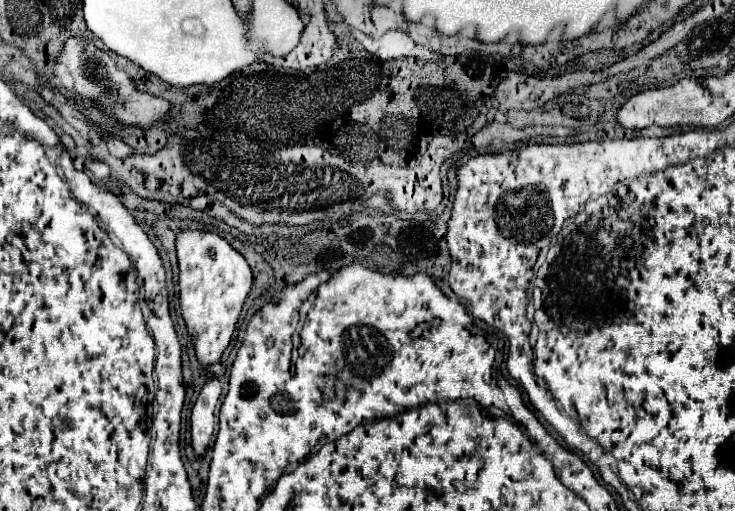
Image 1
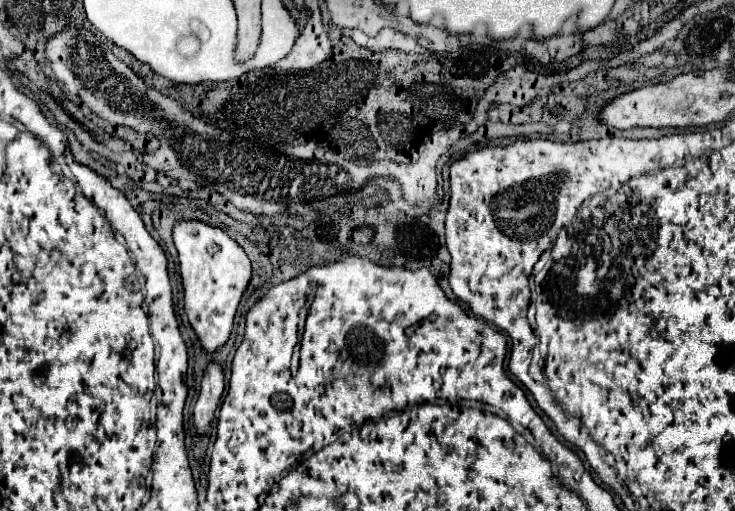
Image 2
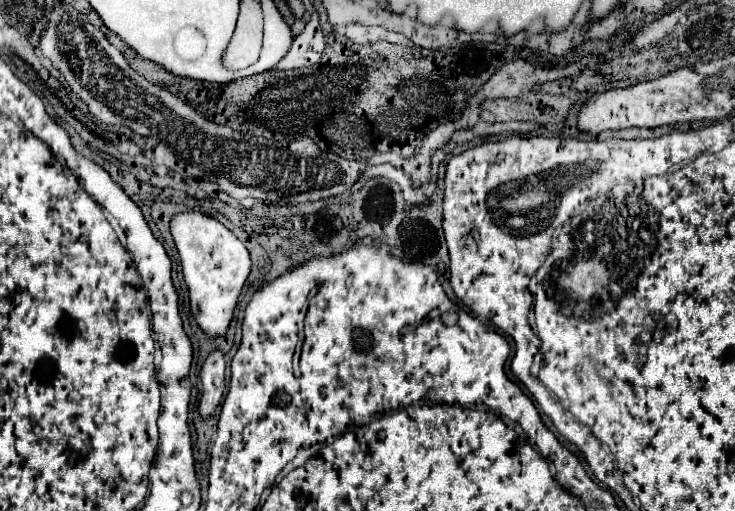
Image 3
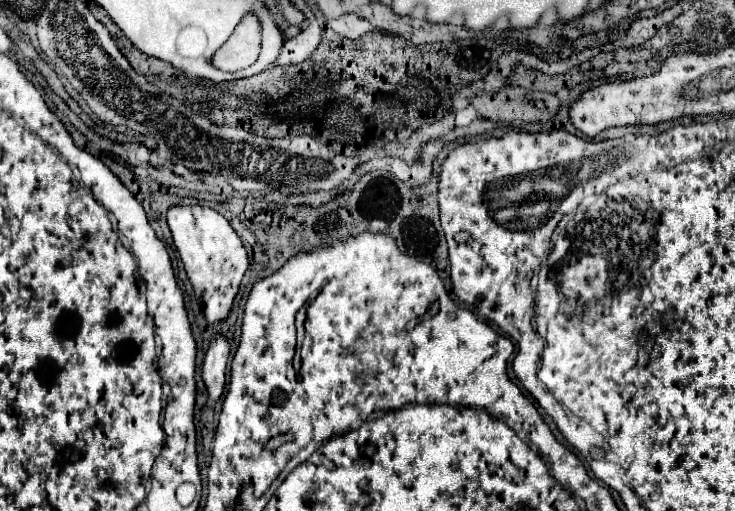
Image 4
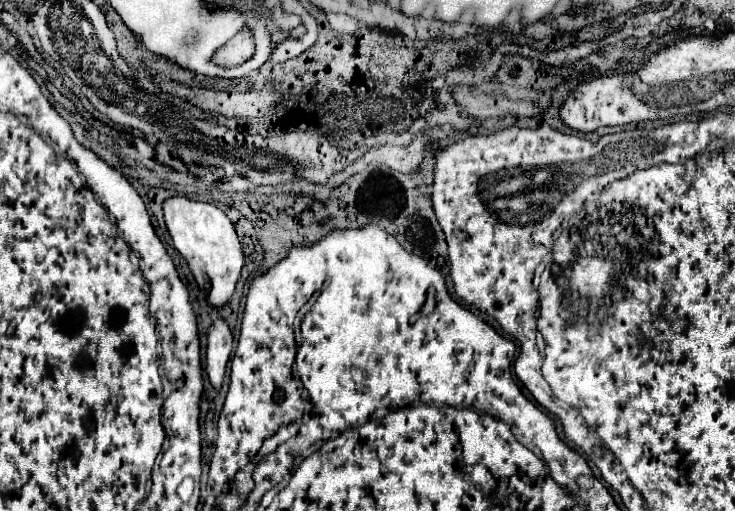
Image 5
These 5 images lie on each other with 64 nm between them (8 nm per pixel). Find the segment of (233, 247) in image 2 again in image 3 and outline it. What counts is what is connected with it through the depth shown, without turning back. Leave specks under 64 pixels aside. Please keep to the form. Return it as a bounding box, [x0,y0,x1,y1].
[170,212,250,338]

